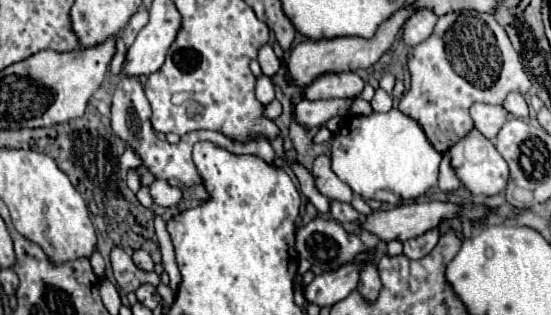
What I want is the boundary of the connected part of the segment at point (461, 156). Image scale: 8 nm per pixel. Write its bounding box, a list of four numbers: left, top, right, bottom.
[449,130,509,196]

